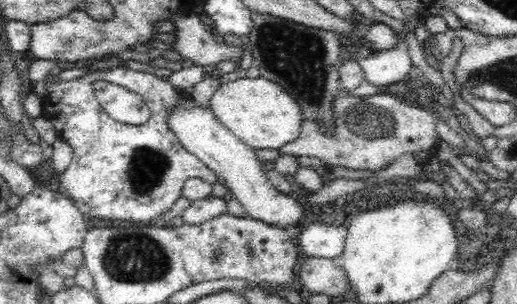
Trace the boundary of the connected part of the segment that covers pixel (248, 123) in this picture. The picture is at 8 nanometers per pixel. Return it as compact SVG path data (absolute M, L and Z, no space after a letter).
M246 75L245 77L220 84L210 97L209 107L213 114L232 134L240 138L252 149L280 149L285 143L295 140L301 129L301 109L283 87L260 75Z

